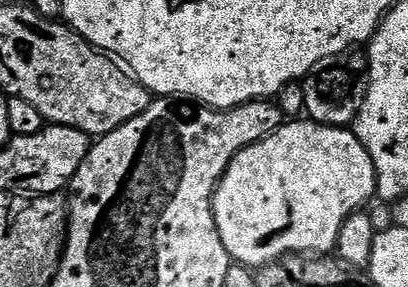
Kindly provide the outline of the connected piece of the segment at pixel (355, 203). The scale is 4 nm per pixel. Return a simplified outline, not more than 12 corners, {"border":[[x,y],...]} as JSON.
{"border":[[308,118],[213,191],[230,261],[332,253],[376,194],[352,130]]}

